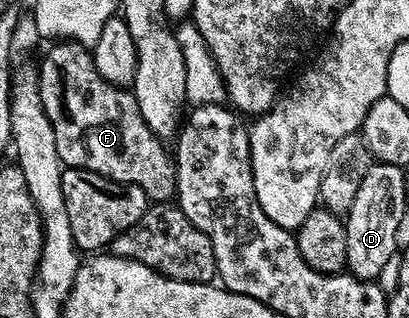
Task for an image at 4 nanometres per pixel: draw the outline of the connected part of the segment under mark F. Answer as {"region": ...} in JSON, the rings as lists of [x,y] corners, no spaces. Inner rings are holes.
{"region":[[[73,40],[54,42],[46,52],[42,64],[37,65],[40,98],[44,106],[44,114],[48,114],[48,122],[52,122],[52,130],[56,134],[56,154],[66,168],[83,168],[92,170],[104,178],[112,178],[121,184],[140,186],[144,190],[147,201],[170,202],[175,199],[176,170],[171,149],[152,130],[148,130],[148,122],[140,114],[140,106],[136,102],[133,91],[108,82],[96,70],[91,49],[85,44],[76,44]]]}

